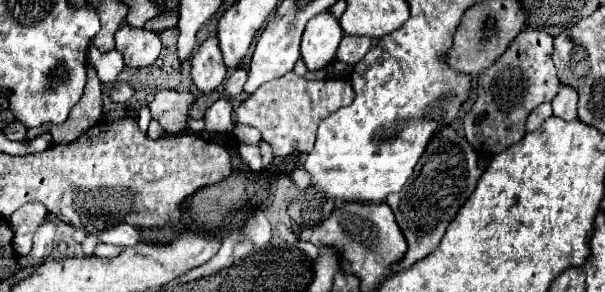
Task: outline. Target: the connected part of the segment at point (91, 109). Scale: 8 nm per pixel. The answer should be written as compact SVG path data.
M88 67L88 81L84 87L84 95L72 107L68 121L64 125L54 127L54 131L52 131L54 143L76 141L84 131L88 131L92 125L96 125L100 121L100 115L102 115L100 79L96 77L94 67Z

